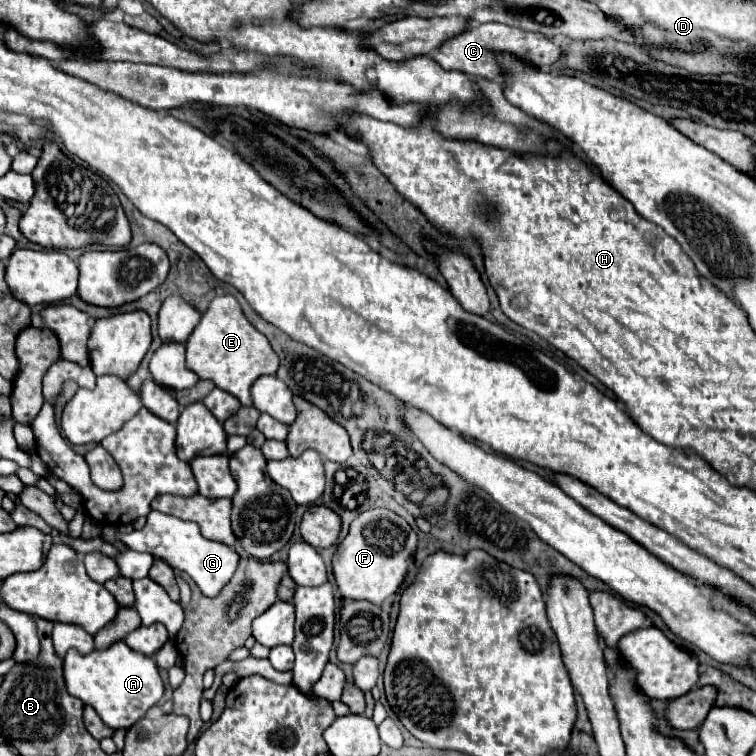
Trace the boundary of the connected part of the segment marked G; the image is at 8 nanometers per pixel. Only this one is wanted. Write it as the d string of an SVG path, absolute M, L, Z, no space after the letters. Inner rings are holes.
M150 511L148 521L140 531L132 531L126 537L122 537L122 531L116 533L116 541L124 543L132 551L144 551L164 559L176 573L188 573L206 597L216 597L216 593L220 593L220 589L232 579L240 561L238 553L232 547L204 539L194 523L172 515L162 515L158 511Z

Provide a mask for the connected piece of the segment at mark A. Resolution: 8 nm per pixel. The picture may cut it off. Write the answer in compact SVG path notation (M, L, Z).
M118 641L104 651L96 649L88 655L70 649L64 657L64 679L68 693L82 699L86 705L92 705L100 719L112 729L130 729L152 705L160 701L164 693L154 659L130 649L124 641Z

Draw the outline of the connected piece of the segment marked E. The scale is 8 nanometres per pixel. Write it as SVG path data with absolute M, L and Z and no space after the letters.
M232 295L216 297L186 341L186 367L192 369L200 379L208 379L218 389L238 397L244 407L252 405L252 383L262 375L274 375L278 363L280 361L274 349L268 345L268 339L250 325Z

